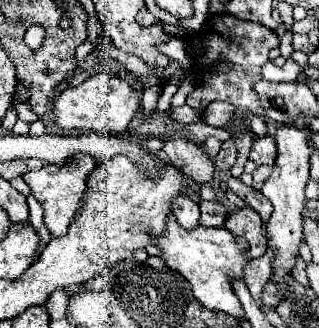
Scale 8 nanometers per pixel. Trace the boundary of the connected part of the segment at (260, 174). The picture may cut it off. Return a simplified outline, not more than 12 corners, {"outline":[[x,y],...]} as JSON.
{"outline":[[272,165],[258,167],[252,177],[254,189],[260,189],[262,183],[270,177]]}

